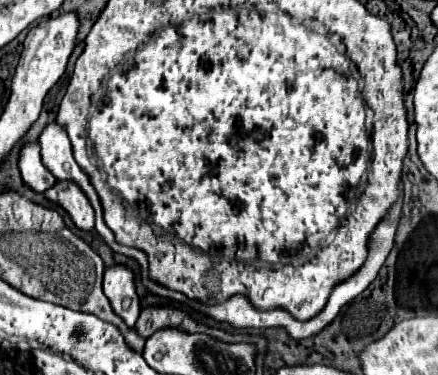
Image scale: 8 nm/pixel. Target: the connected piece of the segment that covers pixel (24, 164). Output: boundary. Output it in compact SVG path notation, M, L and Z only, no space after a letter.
M38 142L34 144L24 144L22 154L20 154L20 174L24 184L34 190L34 192L46 192L56 184L56 178L44 168L40 162L40 146Z

